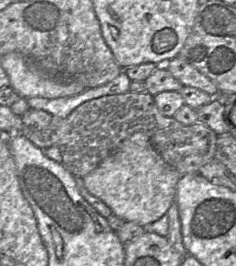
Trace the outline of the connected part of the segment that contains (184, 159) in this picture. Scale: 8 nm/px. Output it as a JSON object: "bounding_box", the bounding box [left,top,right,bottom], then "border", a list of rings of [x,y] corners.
{"bounding_box":[19,91,218,178],"border":[[[147,91],[97,97],[80,104],[65,118],[33,108],[20,117],[19,133],[41,149],[58,146],[62,154],[61,163],[78,178],[96,169],[125,139],[139,131],[149,136],[162,159],[181,175],[199,173],[201,167],[215,159],[218,135],[200,121],[184,125],[173,116],[163,115],[154,102],[154,96]]]}

